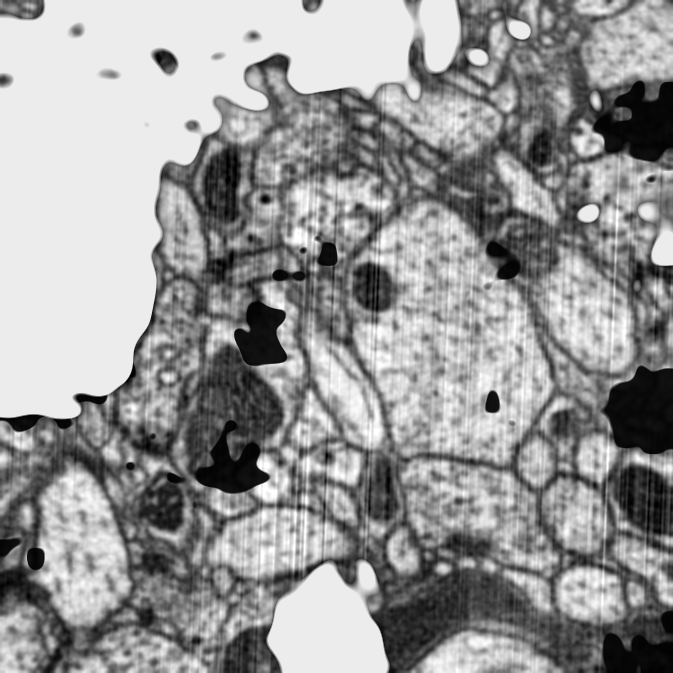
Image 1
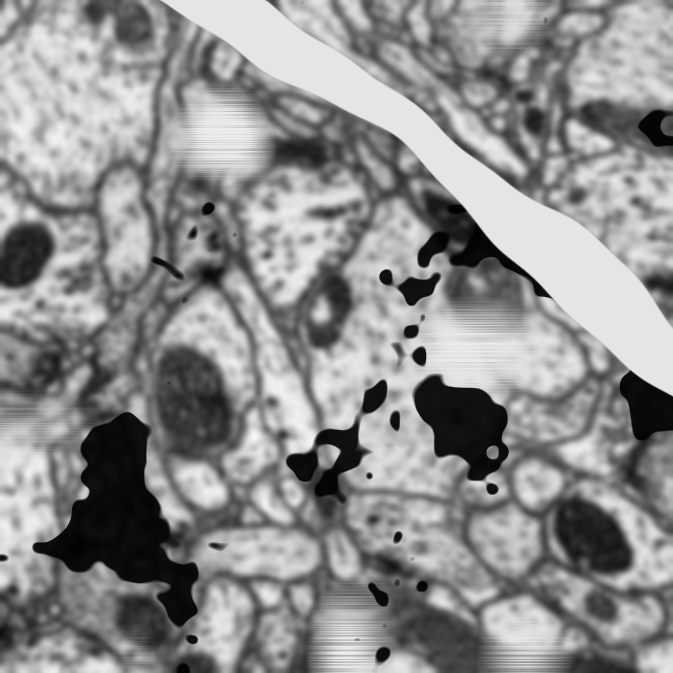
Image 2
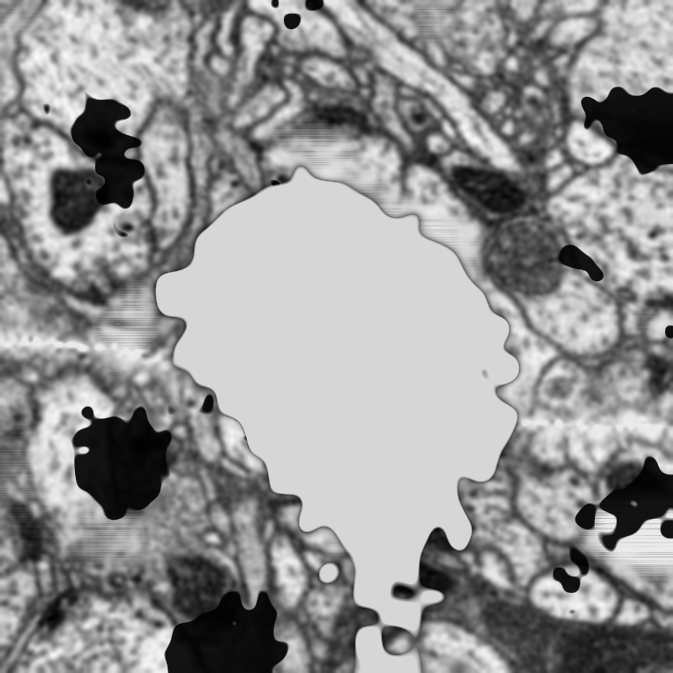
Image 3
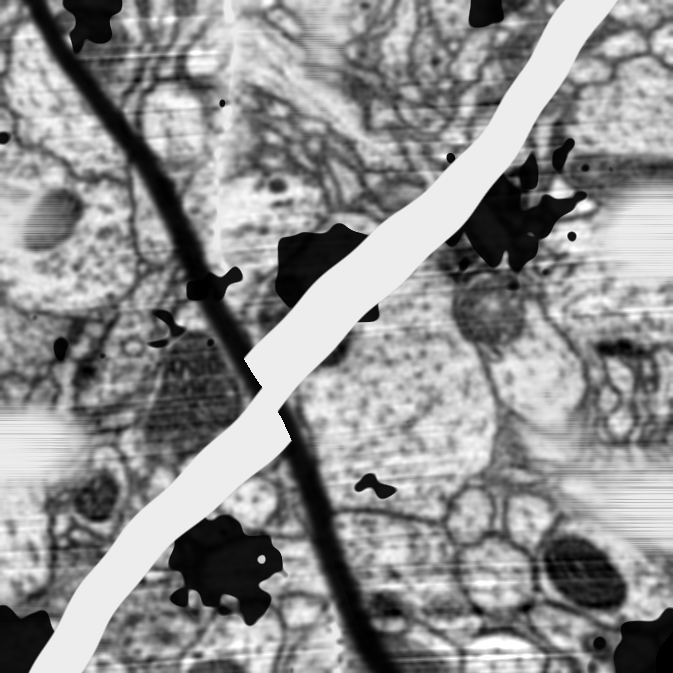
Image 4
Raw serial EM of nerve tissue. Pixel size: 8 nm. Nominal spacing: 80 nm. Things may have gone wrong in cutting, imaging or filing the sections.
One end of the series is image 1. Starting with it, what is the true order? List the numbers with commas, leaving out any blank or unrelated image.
1, 4, 2, 3

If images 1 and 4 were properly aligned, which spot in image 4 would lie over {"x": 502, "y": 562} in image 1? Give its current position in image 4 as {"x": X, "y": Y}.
{"x": 417, "y": 625}

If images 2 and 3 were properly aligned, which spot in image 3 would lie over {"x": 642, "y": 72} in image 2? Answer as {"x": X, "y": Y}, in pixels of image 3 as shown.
{"x": 650, "y": 73}

